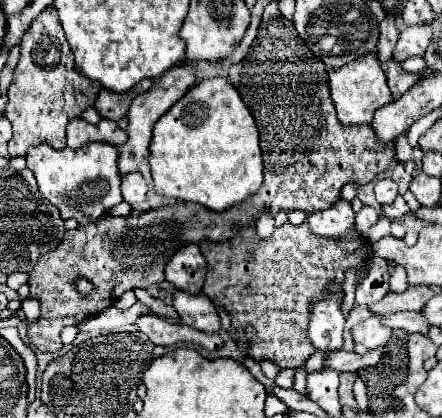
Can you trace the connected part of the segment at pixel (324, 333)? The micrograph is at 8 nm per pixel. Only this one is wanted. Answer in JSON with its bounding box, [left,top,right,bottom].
[306,279,344,351]

